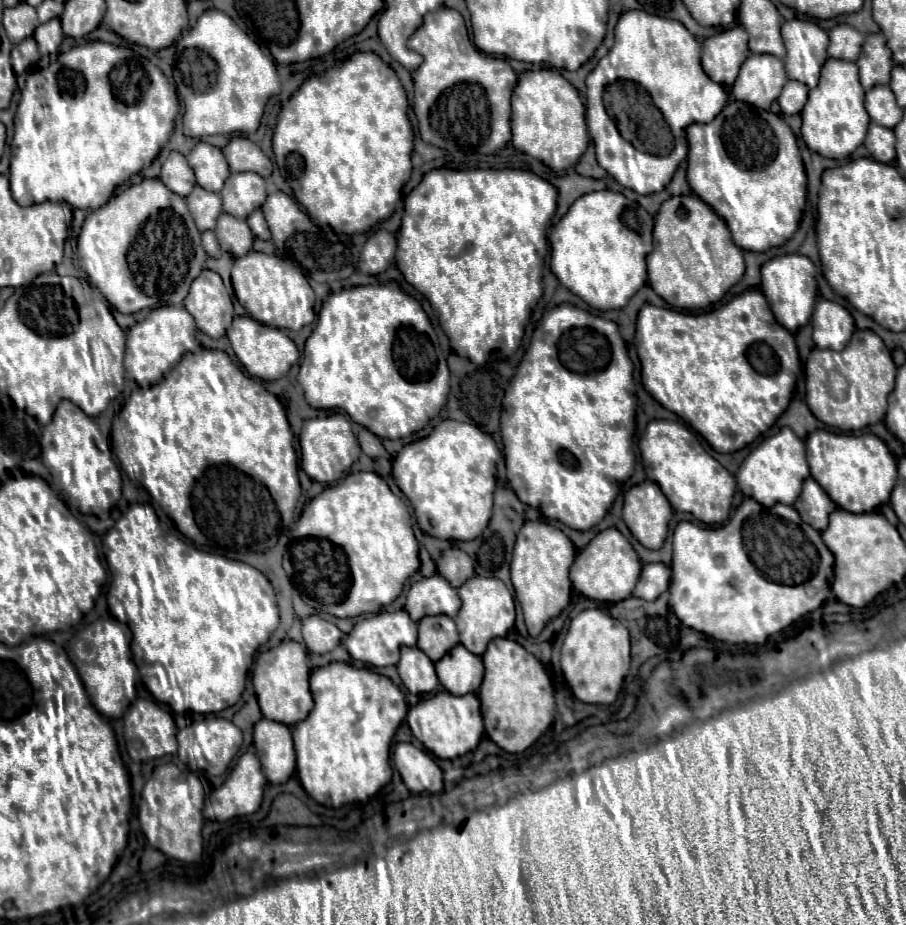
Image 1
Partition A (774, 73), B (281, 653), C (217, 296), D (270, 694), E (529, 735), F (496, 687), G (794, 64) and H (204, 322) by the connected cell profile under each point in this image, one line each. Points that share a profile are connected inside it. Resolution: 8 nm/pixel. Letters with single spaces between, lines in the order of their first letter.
A
B D
C H
E F
G

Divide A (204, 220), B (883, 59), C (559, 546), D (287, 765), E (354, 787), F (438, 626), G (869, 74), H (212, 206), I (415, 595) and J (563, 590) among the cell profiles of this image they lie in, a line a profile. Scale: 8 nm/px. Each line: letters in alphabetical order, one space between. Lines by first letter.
A H
B G
C J
D
E
F
I

